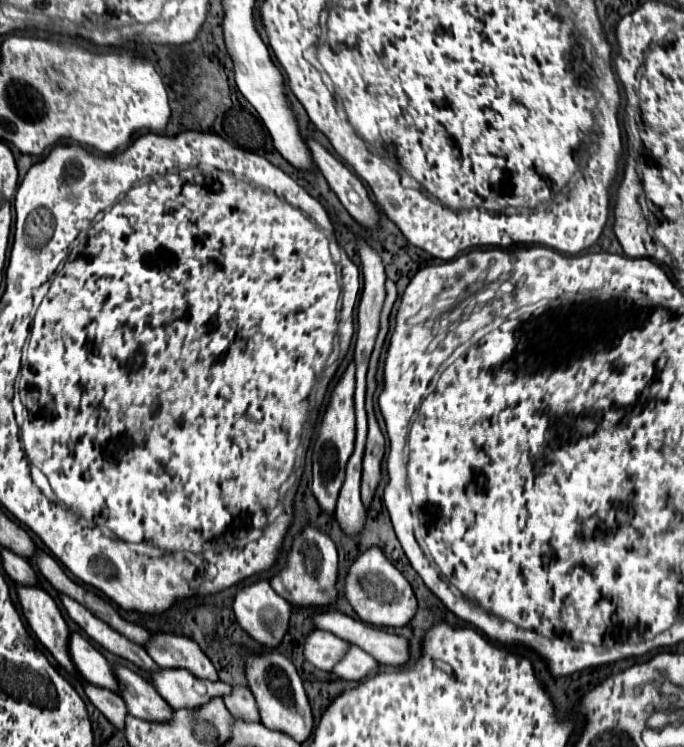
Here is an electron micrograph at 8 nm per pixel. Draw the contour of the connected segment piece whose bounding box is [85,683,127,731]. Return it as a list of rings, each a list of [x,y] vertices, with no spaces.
[[[87,683],[85,685],[85,693],[91,699],[91,703],[119,729],[123,731],[123,719],[127,717],[127,707],[123,707],[123,699],[119,699],[119,695],[115,695],[109,689],[101,689],[97,685]]]

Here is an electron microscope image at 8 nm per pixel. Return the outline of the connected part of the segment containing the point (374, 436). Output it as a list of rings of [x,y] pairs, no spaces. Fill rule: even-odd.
[[[375,413],[369,415],[369,435],[367,435],[367,449],[365,449],[365,459],[363,459],[363,483],[361,483],[361,497],[363,505],[369,509],[375,489],[381,483],[381,461],[385,455],[385,437],[377,425]]]

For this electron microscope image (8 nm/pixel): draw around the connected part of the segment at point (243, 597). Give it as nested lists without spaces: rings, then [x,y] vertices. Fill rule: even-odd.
[[[257,581],[257,583],[241,589],[233,601],[233,611],[235,611],[237,623],[249,637],[253,637],[255,641],[259,641],[261,645],[271,647],[271,649],[275,649],[283,641],[283,637],[289,629],[291,605],[283,597],[279,597],[267,581]]]

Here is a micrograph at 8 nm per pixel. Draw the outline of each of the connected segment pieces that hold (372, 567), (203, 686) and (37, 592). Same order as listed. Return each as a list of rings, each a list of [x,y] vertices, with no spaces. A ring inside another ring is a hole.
[[[371,547],[355,559],[347,573],[343,595],[353,605],[359,619],[375,627],[405,627],[417,613],[417,597],[409,581],[389,563],[379,547]]]
[[[161,669],[159,673],[151,673],[151,679],[159,695],[173,709],[195,709],[203,707],[203,703],[209,703],[215,697],[231,695],[231,685],[223,681],[211,683],[197,679],[183,669]]]
[[[17,585],[17,595],[23,607],[23,615],[37,635],[37,639],[51,651],[55,661],[77,681],[85,683],[85,679],[71,667],[71,655],[67,655],[67,635],[71,635],[57,603],[39,587],[23,587]]]

